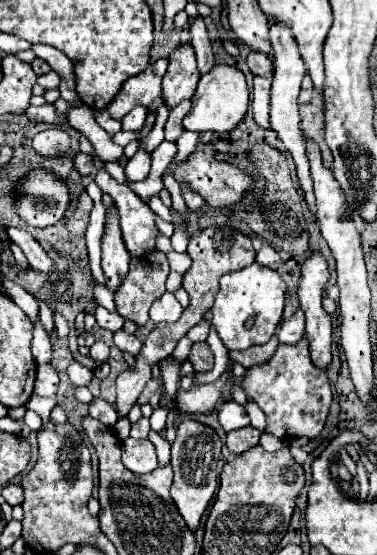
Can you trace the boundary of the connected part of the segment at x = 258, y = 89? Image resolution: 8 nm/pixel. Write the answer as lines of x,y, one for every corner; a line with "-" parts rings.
255,76
253,78
253,118
259,122
259,126
269,128
269,88
271,88
271,78

